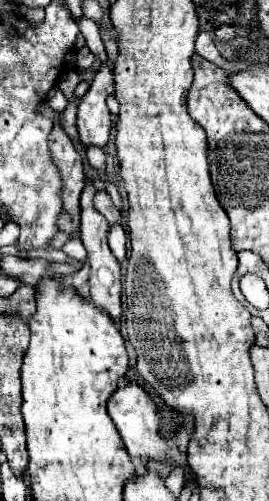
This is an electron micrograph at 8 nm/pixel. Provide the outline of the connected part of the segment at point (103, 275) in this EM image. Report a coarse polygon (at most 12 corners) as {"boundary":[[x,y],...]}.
{"boundary":[[81,194],[79,234],[91,266],[91,300],[121,320],[121,270],[107,244],[107,220]]}

